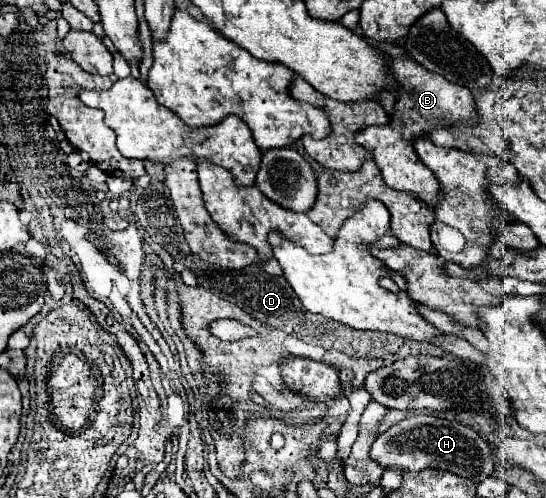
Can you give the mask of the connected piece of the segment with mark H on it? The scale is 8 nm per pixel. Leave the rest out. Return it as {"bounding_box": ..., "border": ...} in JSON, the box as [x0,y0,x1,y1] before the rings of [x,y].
{"bounding_box":[369,415,493,481],"border":[[[411,415],[401,423],[389,427],[373,441],[369,457],[385,469],[399,469],[401,473],[419,469],[445,469],[455,475],[481,481],[493,471],[493,455],[489,445],[471,429],[455,421],[445,421],[435,415]]]}

